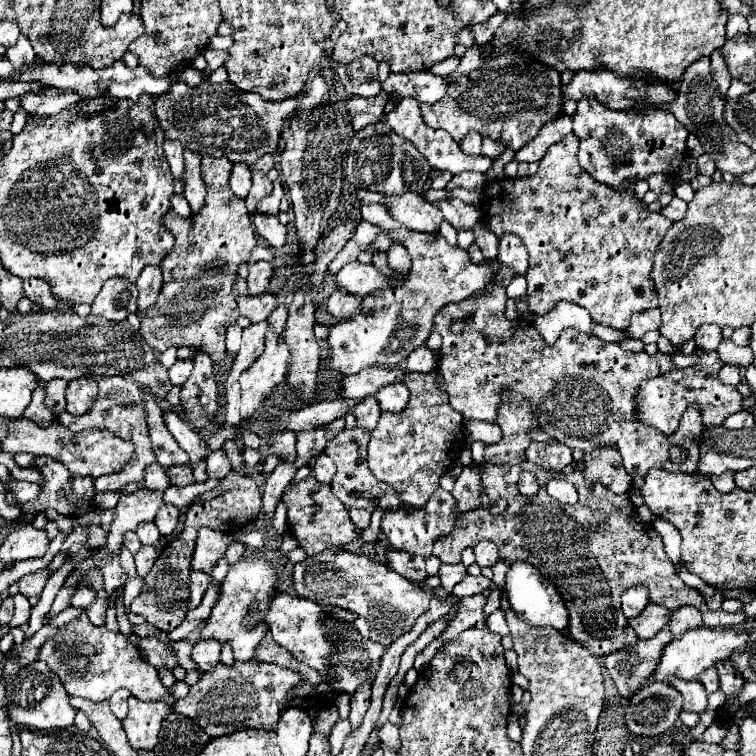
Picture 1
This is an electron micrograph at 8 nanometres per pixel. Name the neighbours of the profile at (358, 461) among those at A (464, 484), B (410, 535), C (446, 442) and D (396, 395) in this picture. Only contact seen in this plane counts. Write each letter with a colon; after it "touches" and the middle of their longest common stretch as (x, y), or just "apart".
A: apart
B: touches (393, 508)
C: touches (374, 475)
D: apart

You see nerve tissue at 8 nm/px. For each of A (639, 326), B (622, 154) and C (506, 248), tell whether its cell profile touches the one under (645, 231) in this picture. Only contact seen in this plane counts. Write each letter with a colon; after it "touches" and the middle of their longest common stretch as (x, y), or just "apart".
A: touches (638, 312)
B: touches (590, 174)
C: touches (524, 247)

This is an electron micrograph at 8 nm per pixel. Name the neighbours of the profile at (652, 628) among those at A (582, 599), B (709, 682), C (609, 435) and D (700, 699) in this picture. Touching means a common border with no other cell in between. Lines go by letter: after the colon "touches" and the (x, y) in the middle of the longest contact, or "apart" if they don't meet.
A: touches (662, 605)
B: apart
C: apart
D: apart

